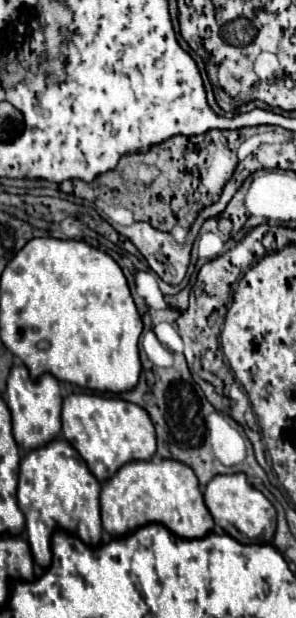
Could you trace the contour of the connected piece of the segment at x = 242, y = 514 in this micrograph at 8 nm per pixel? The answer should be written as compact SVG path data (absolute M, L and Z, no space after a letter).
M243 472L215 476L205 488L205 504L207 504L215 524L221 526L231 538L235 538L239 542L243 542L243 540L261 542L261 544L273 542L273 534L275 534L275 526L277 526L275 508L259 490L255 490L249 484L249 480Z

